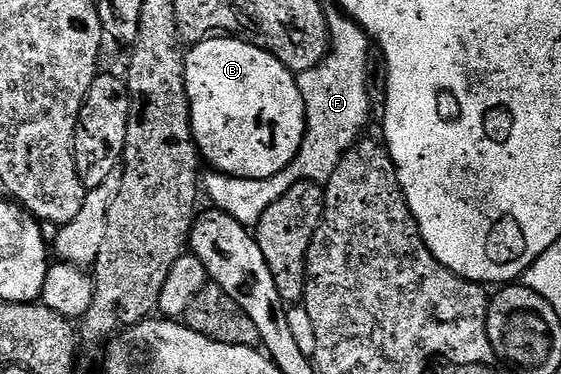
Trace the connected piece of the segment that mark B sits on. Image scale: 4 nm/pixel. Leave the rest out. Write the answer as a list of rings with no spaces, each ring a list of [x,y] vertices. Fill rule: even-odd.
[[[212,36],[203,42],[194,43],[186,51],[183,67],[185,68],[185,88],[191,109],[191,134],[195,138],[195,149],[198,150],[200,159],[206,165],[207,162],[211,165],[212,171],[227,174],[230,178],[272,178],[298,156],[299,150],[303,146],[303,133],[307,131],[307,109],[299,91],[296,75],[292,74],[289,68],[285,68],[285,64],[281,64],[281,60],[277,60],[277,56],[273,56],[267,50],[261,49],[260,46],[254,46],[252,42],[238,36]]]

